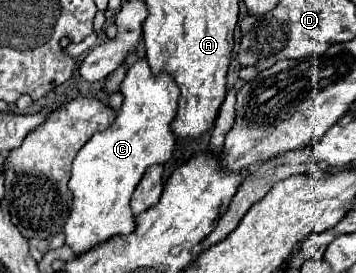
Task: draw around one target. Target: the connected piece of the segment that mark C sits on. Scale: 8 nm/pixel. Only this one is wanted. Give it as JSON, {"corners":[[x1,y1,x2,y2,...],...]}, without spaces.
{"corners":[[141,57,129,67,119,91,123,95,123,105,113,125,95,133,73,159,69,179,73,205,63,233,67,245,75,253,85,253,113,235,125,235,135,229,133,213,129,209,131,195,149,167,165,165,171,159,177,143,171,121,177,115,179,89,171,89,171,75,167,71,155,75,145,57]]}

